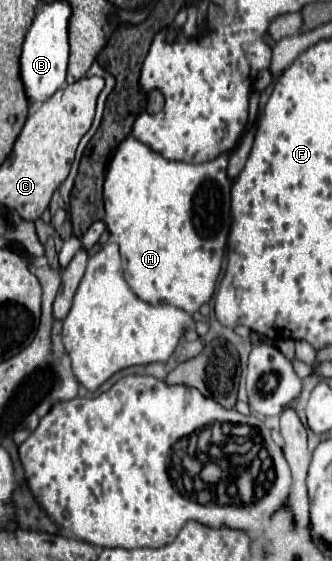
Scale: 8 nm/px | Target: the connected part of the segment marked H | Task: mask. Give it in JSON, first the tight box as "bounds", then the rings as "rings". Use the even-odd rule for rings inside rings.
{"bounds":[105,135,232,313],"rings":[[[131,135],[119,145],[105,175],[105,223],[121,249],[125,279],[139,299],[151,305],[169,303],[187,313],[195,313],[203,303],[211,301],[229,233],[231,181],[227,177],[227,161],[232,152],[223,153],[207,163],[191,165],[167,161]]]}

